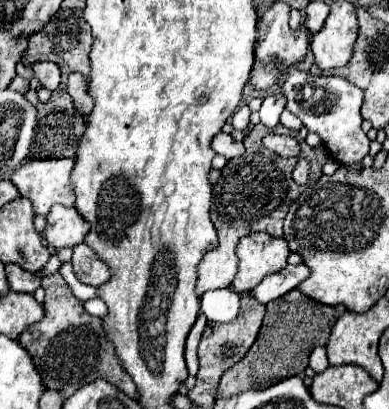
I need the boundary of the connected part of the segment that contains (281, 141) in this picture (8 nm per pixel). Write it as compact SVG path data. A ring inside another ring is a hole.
M268 134L264 138L264 146L270 150L282 154L282 157L289 158L300 154L299 143L292 136L278 136L278 134Z

